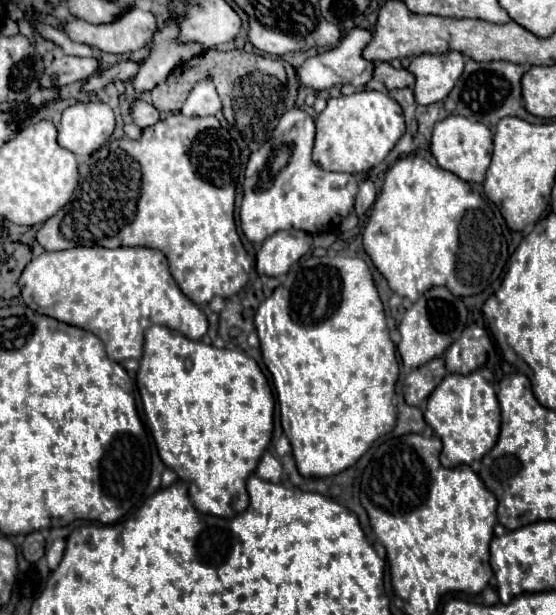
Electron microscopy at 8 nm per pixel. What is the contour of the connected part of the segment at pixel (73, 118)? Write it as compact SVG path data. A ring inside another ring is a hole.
M102 101L74 103L62 113L58 145L78 157L98 151L114 133L114 113Z

